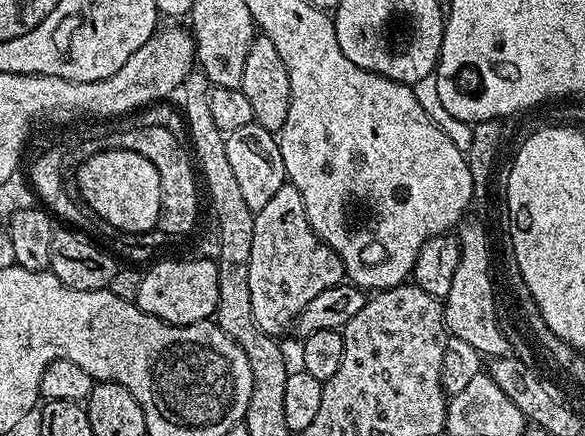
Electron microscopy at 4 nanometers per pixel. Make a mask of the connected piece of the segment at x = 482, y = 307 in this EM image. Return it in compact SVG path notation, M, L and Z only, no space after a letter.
M461 225L458 230L460 239L460 259L458 268L454 271L454 281L450 283L448 297L443 299L445 328L451 337L466 340L466 344L476 349L482 356L489 359L502 358L509 353L508 338L496 319L496 294L492 291L492 246L488 243L488 234L480 226Z

